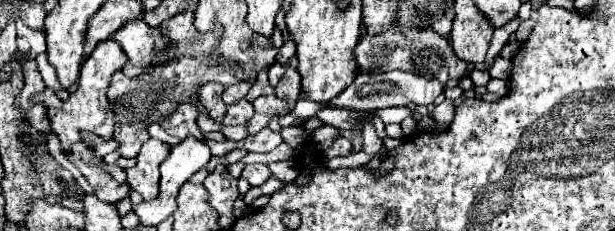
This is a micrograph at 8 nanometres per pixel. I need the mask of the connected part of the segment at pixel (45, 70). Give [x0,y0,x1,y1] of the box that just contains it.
[35,53,69,101]

